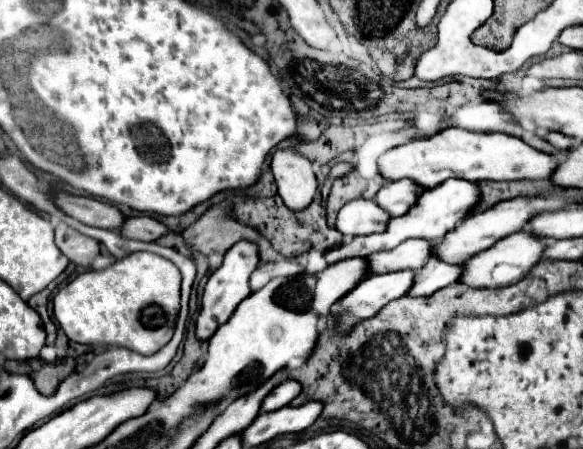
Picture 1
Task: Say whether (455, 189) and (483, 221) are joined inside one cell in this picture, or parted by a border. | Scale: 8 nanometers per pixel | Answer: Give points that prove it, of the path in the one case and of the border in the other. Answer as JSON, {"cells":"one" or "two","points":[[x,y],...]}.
{"cells":"two","points":[[438,242],[442,241],[446,234],[450,233],[450,230],[454,230],[456,226],[466,221],[466,218],[469,218],[473,211],[476,210]]}

